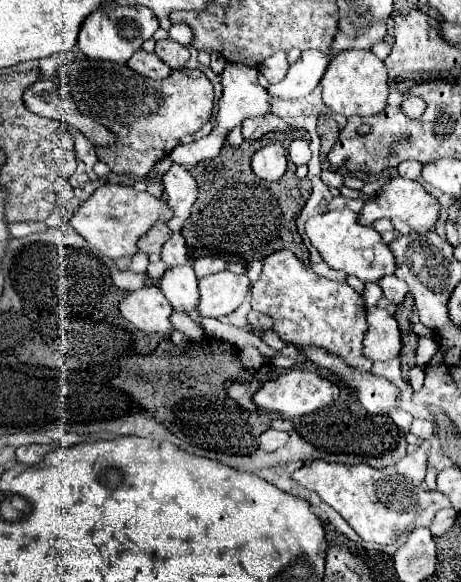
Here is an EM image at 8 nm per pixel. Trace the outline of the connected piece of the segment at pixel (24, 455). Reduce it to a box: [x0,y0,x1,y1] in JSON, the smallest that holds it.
[16,444,58,464]

